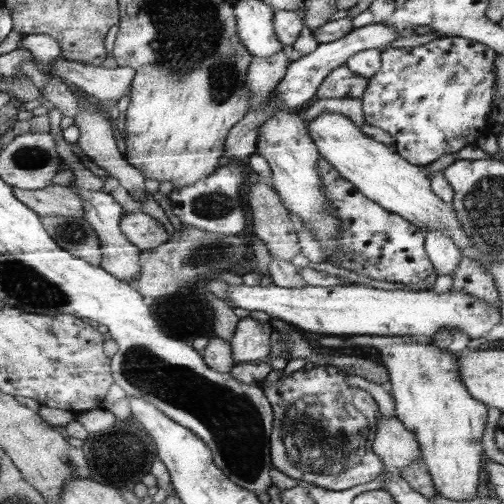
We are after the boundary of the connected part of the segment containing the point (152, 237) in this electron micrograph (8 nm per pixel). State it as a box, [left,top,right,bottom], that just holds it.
[120,213,168,252]

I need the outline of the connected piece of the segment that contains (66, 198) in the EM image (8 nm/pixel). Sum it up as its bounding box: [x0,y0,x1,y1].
[15,185,85,216]

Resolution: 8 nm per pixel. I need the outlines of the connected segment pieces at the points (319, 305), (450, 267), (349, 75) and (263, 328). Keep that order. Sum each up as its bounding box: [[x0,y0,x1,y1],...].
[[228,283,501,340],[425,230,461,274],[316,64,368,99],[230,315,272,364]]

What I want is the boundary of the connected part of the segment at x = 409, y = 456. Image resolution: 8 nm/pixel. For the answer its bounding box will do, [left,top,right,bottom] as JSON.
[373,416,421,470]

